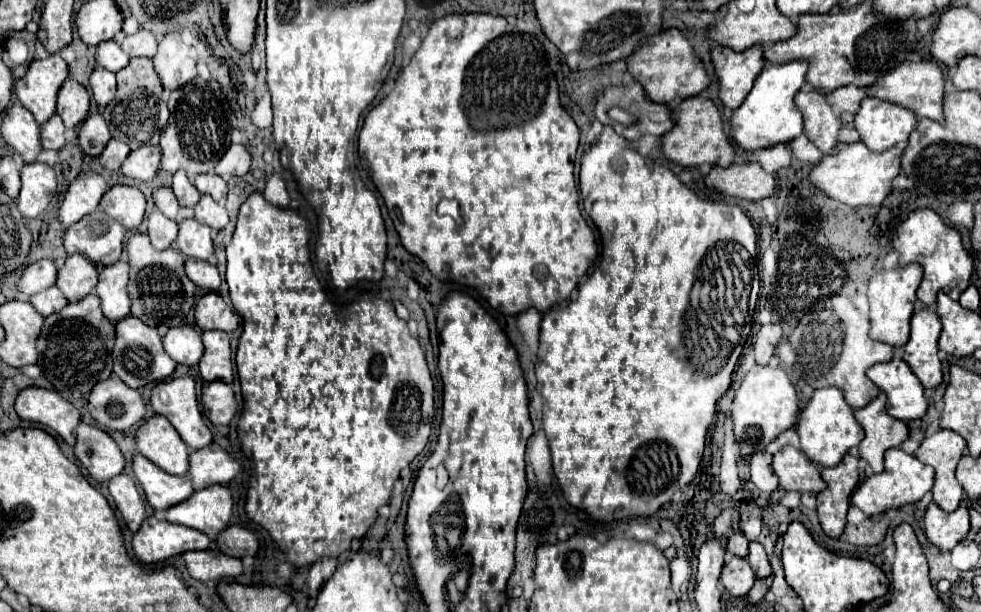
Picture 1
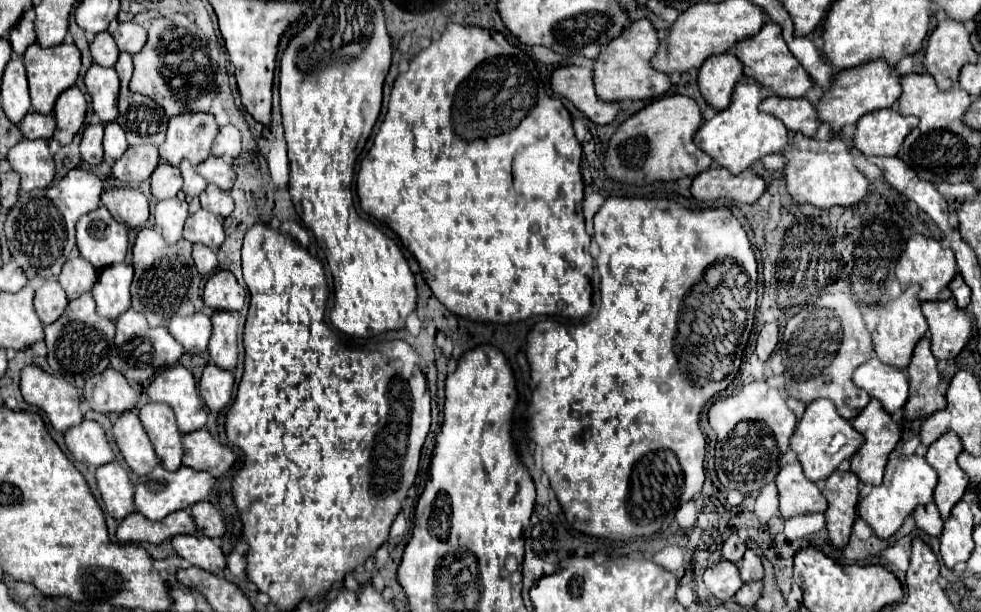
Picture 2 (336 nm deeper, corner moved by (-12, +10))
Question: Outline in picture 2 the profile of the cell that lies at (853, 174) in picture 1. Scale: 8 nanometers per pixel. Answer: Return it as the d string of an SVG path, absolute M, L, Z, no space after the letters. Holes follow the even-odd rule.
M795 133L789 151L785 151L785 157L789 159L785 167L787 191L795 203L811 203L823 209L833 205L849 207L859 203L869 193L869 179L855 167L849 147L839 137L817 141Z

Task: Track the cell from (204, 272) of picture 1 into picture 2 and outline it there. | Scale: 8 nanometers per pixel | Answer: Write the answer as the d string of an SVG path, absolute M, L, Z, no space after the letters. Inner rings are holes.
M195 243L193 245L193 259L195 259L195 265L199 269L201 275L211 275L217 271L217 255L213 249L209 249L207 245L201 245L201 243Z

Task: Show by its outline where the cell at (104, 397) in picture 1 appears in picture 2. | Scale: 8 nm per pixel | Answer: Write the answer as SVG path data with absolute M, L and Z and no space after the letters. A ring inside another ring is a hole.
M111 367L105 369L105 373L87 379L83 393L91 407L105 415L127 413L139 401L139 391Z

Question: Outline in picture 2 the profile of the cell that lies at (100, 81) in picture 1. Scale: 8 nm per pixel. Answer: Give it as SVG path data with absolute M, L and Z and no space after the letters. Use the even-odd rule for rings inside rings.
M97 63L85 75L85 85L91 95L93 111L103 123L117 119L117 97L119 97L119 77L113 67L101 67Z

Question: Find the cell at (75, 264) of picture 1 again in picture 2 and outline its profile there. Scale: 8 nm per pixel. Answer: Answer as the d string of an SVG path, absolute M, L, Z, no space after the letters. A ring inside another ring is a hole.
M83 257L67 259L61 273L59 283L67 293L67 299L77 299L81 293L87 293L93 289L95 281L99 277L99 271Z

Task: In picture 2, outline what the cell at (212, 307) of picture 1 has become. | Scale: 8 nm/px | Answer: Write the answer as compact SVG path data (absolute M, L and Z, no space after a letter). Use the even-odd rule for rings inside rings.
M217 271L203 289L203 303L217 311L241 311L245 291L239 287L231 271Z

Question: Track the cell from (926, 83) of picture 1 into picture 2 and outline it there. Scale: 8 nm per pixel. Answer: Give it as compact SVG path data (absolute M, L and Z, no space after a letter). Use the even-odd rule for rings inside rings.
M873 59L859 67L839 71L835 75L835 83L817 105L817 113L819 113L819 119L829 123L833 133L837 133L845 125L857 123L859 117L863 117L865 113L895 107L899 97L901 97L901 73L897 71L897 67L889 65L885 59Z

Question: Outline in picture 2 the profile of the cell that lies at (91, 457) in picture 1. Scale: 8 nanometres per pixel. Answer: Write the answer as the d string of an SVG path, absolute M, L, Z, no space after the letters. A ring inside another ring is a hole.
M83 421L65 431L65 443L79 463L99 467L115 459L113 447L97 421Z

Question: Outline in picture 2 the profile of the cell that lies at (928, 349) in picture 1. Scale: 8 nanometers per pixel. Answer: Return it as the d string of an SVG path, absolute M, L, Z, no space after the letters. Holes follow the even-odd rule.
M923 337L907 367L909 377L909 401L905 405L907 419L925 419L945 407L945 395L937 389L939 369L937 359L931 353L931 341Z

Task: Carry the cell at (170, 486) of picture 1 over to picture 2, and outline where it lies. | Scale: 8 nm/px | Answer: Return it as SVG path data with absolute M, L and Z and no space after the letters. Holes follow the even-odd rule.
M127 411L127 413L119 415L119 419L113 425L113 437L115 437L127 465L137 475L143 477L145 473L151 473L151 469L161 465L137 413Z

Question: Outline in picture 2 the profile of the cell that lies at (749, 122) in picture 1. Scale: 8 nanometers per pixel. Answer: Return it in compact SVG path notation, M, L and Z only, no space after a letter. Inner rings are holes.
M755 81L739 83L731 97L731 105L719 111L711 121L705 121L703 127L695 133L699 149L709 153L717 165L729 169L731 173L741 173L757 159L783 151L789 145L789 129L783 125L783 121L779 121L771 113L759 111L759 105L763 101L761 89L763 87Z

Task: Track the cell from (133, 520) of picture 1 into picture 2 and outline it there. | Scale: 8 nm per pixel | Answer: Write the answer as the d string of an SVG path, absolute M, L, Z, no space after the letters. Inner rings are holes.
M111 461L97 469L97 487L105 501L107 513L113 519L123 521L123 517L135 511L133 483L127 471L117 461Z

